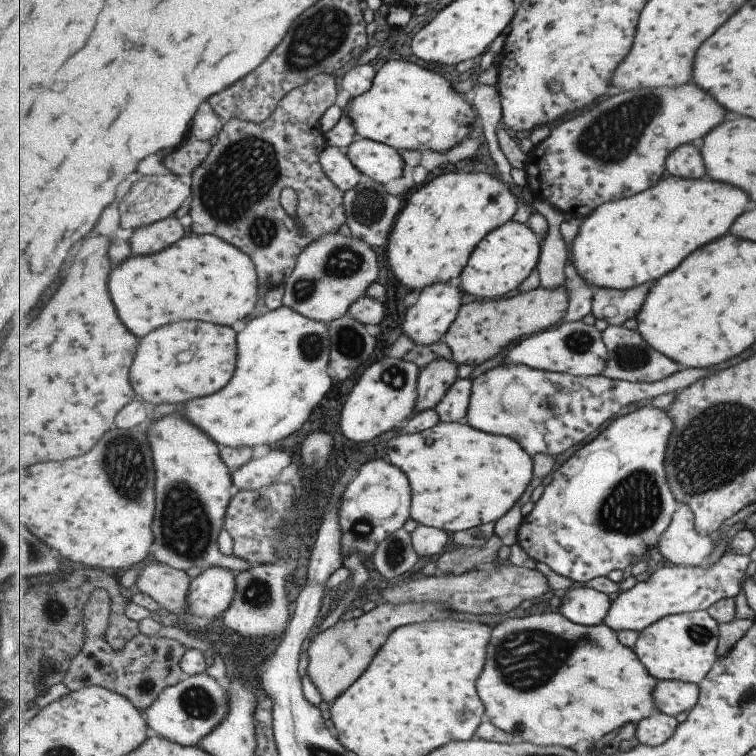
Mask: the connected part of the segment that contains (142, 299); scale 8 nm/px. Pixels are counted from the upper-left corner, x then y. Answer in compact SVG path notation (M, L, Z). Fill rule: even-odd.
M191 232L163 252L129 256L114 267L108 287L119 318L142 339L159 327L186 320L233 326L254 312L259 284L255 263L245 251L217 235Z

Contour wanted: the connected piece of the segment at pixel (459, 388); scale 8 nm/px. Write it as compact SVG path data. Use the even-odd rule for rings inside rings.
M459 378L439 402L436 411L440 420L446 423L465 421L472 398L472 380Z

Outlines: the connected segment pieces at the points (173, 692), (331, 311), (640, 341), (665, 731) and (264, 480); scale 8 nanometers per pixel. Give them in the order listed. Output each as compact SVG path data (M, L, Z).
M206 673L186 677L177 686L165 689L160 697L144 711L148 726L161 738L185 746L198 746L229 714L229 690Z
M325 234L309 244L297 260L295 270L285 282L284 305L311 318L329 324L343 318L351 306L361 300L367 288L379 278L379 260L372 246L354 235Z
M608 325L603 331L603 335L609 350L609 366L605 368L603 375L613 378L613 380L656 383L682 370L687 370L687 366L681 366L673 358L669 358L669 356L661 354L659 350L655 350L641 336L638 329L630 330L625 328L624 325Z
M659 711L651 718L638 722L635 735L645 746L661 746L676 733L679 724L674 716Z
M271 450L267 456L253 459L233 474L233 484L238 490L261 490L274 484L275 478L293 463L293 456L285 450Z

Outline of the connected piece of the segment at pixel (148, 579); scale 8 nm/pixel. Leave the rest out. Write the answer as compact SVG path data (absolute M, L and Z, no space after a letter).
M151 559L141 566L135 583L138 590L155 598L165 610L182 615L187 613L191 581L187 572Z

